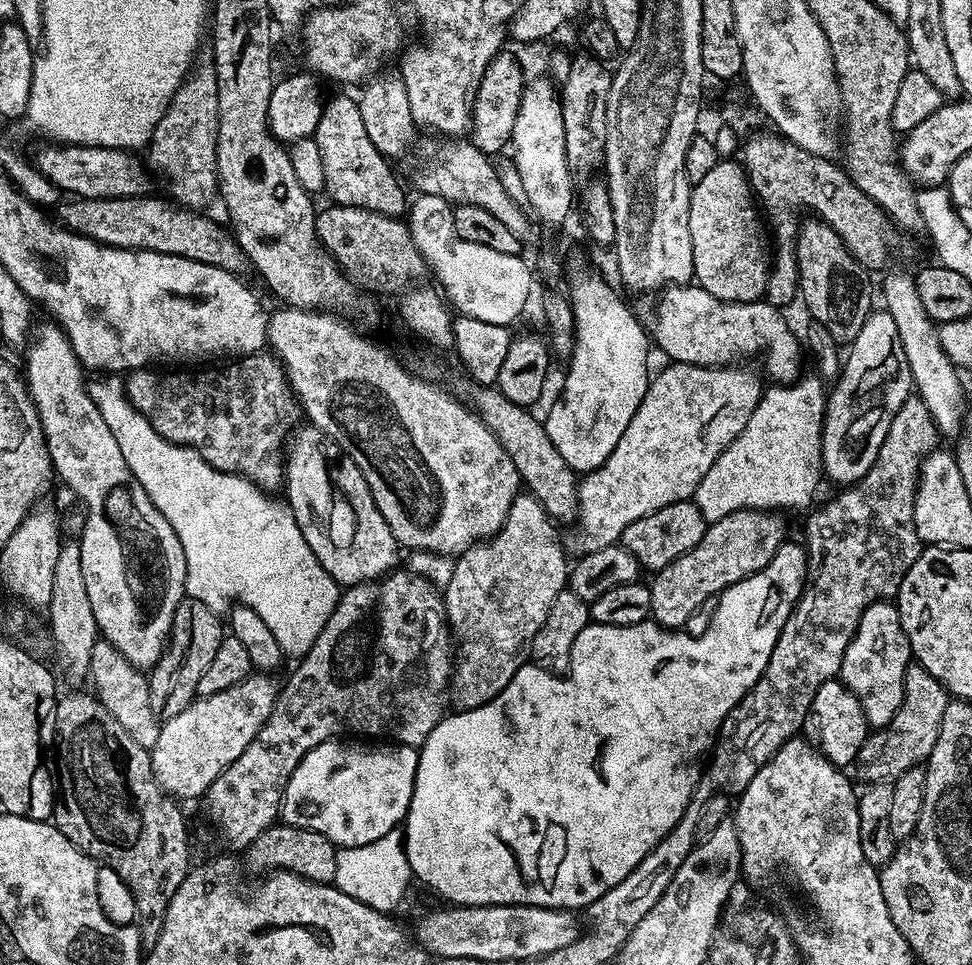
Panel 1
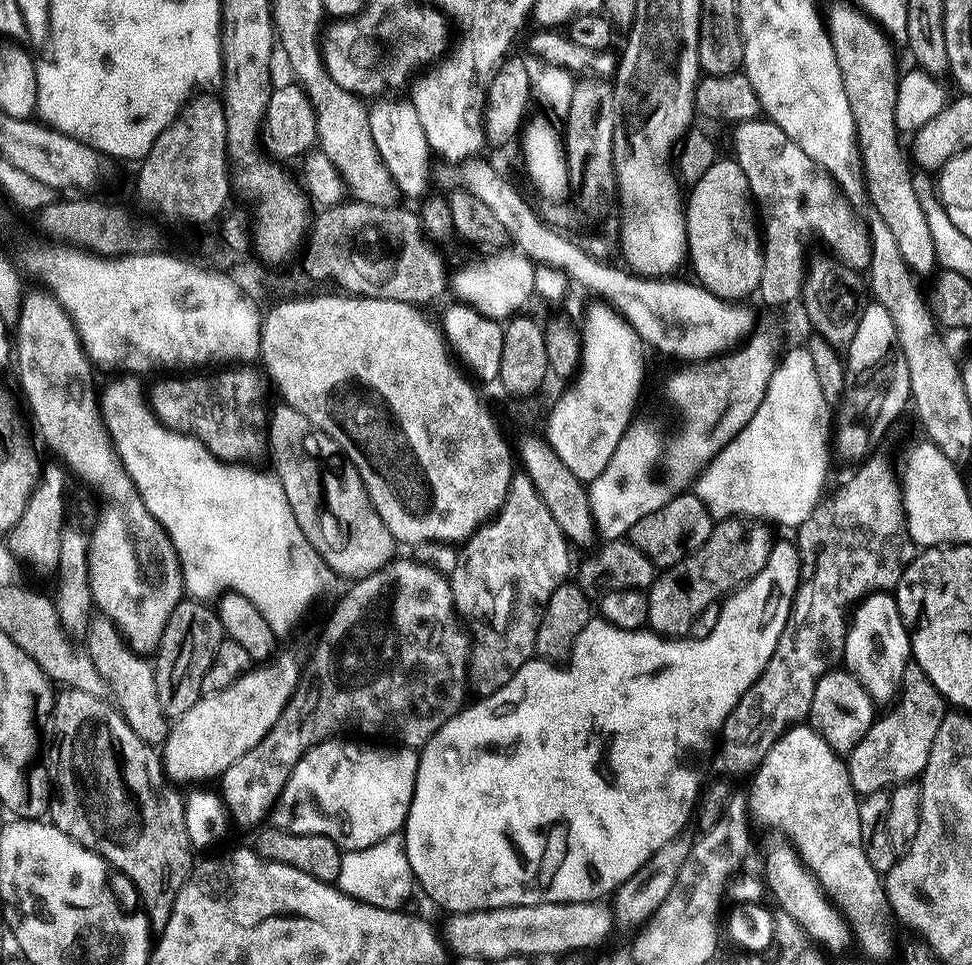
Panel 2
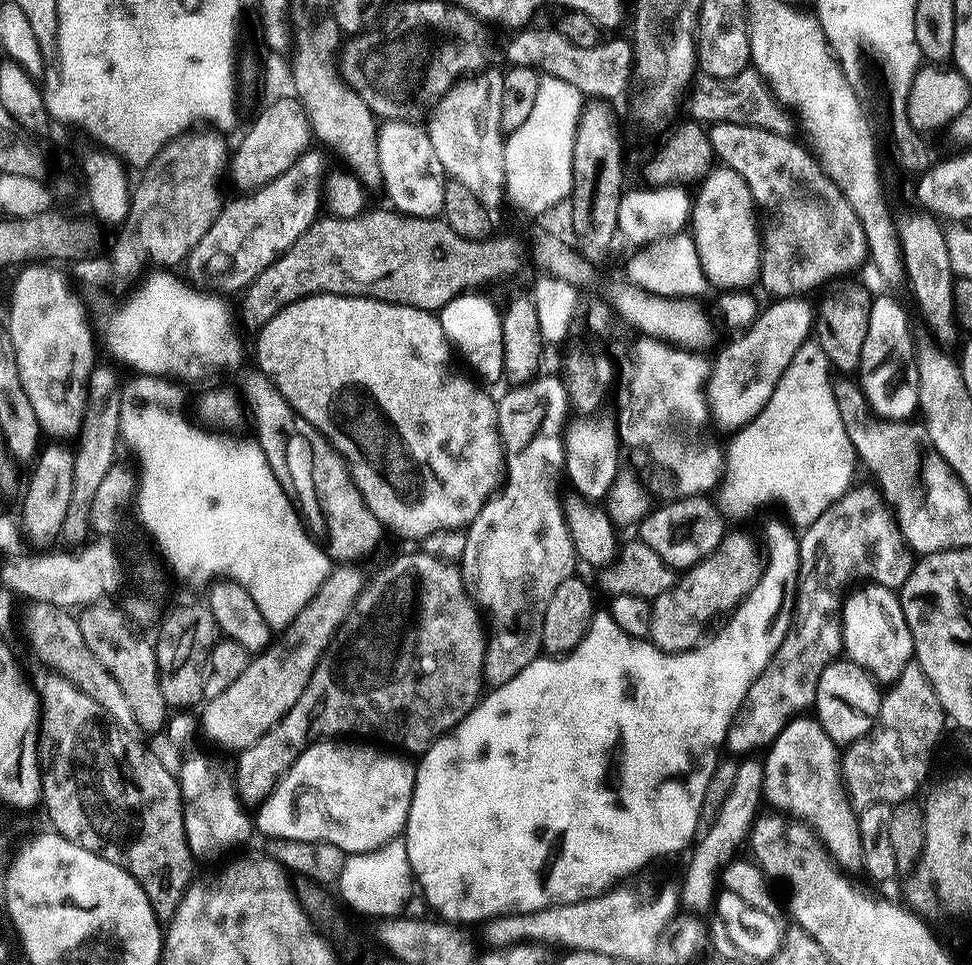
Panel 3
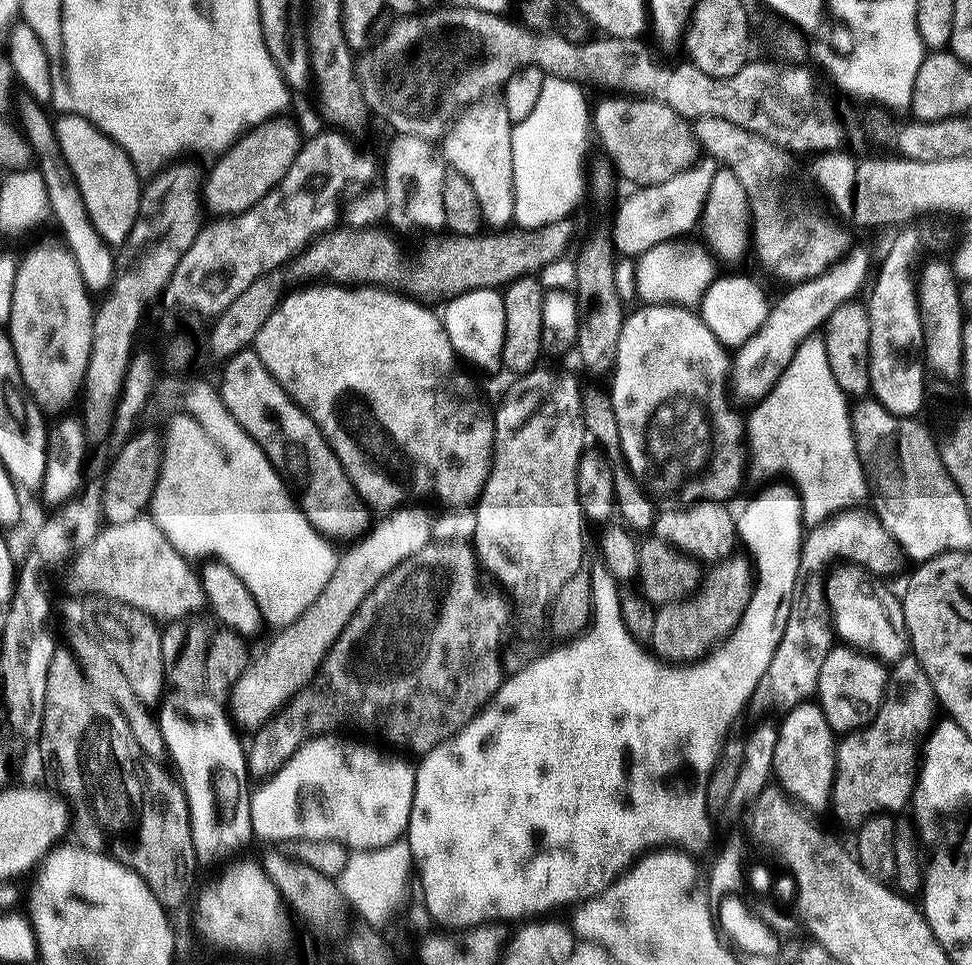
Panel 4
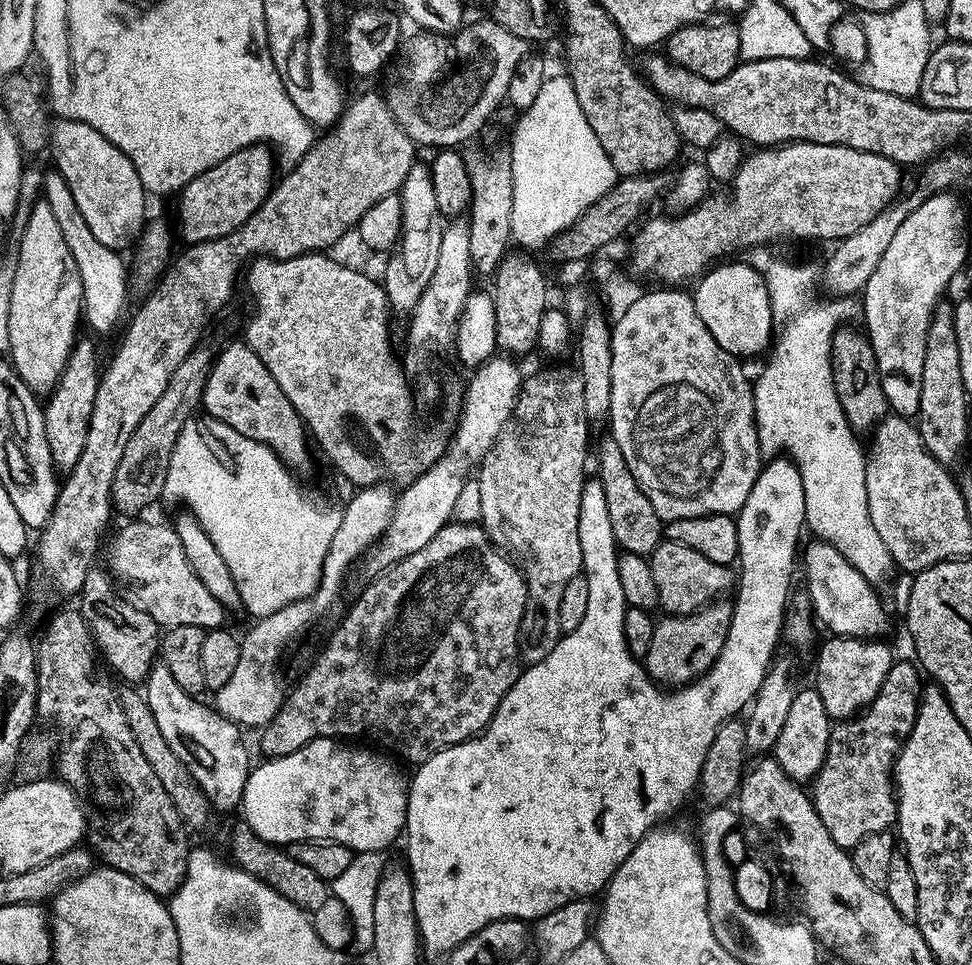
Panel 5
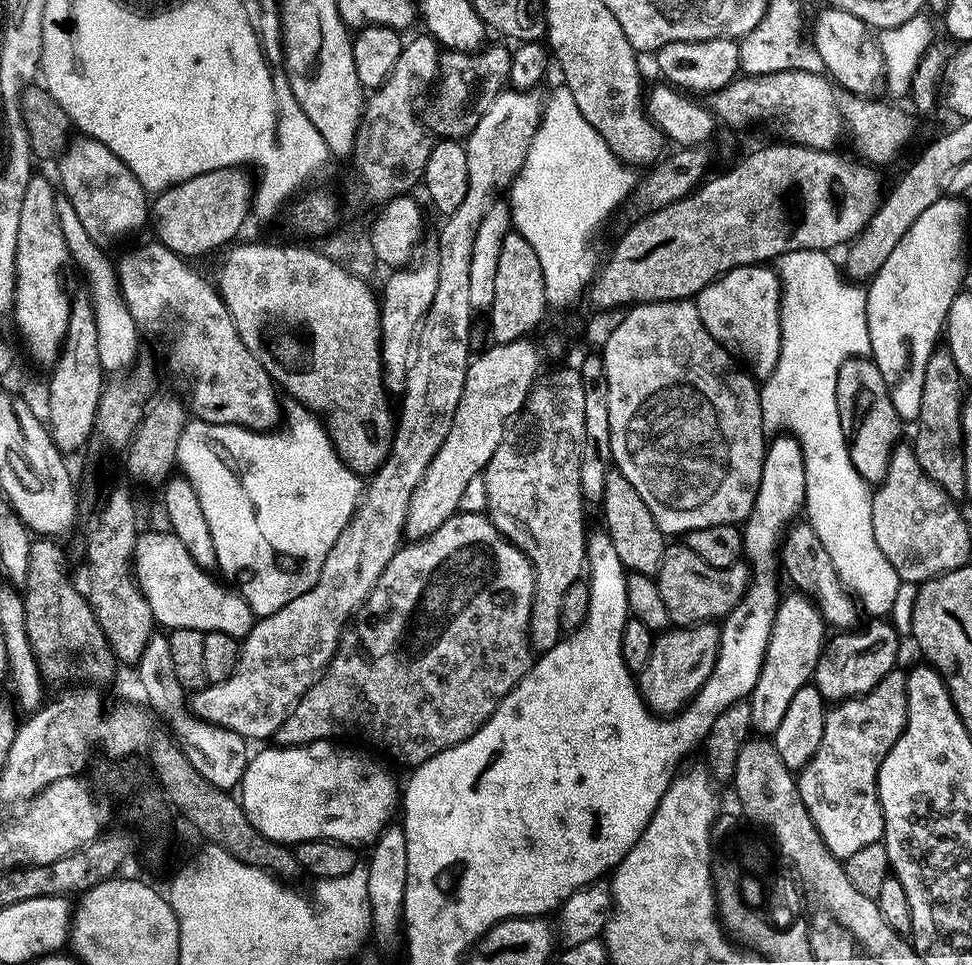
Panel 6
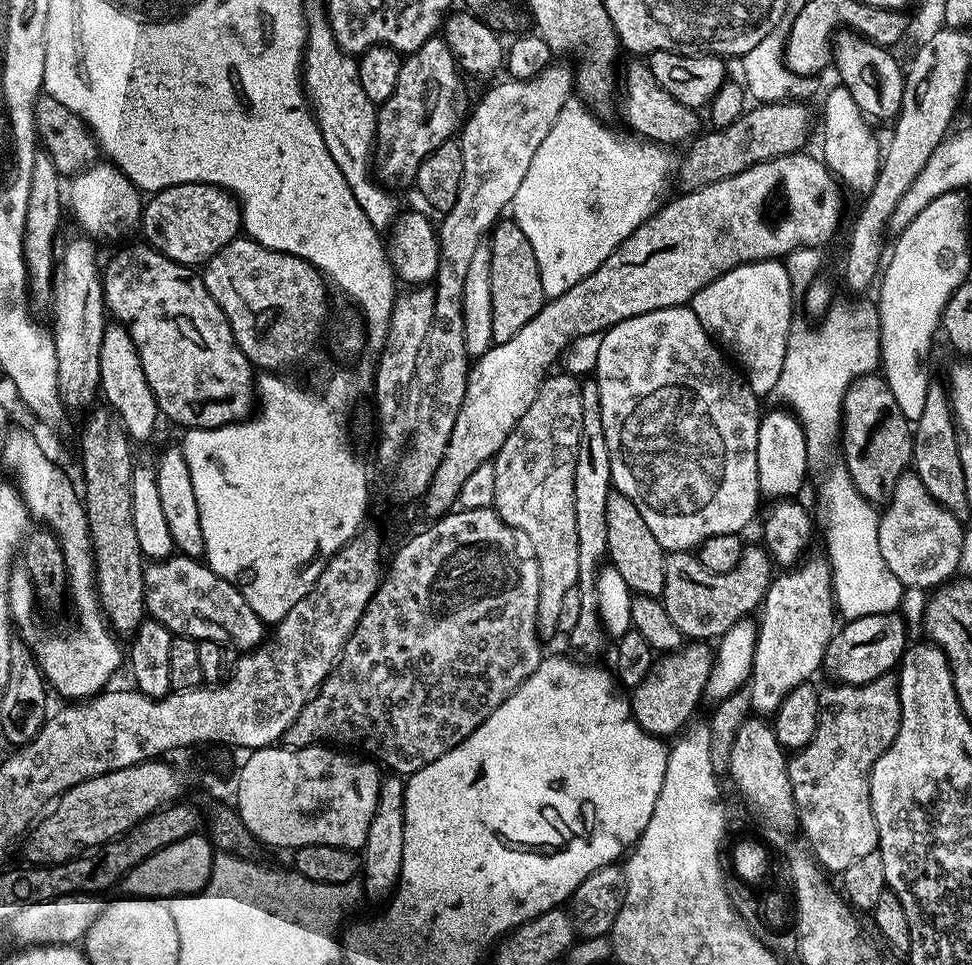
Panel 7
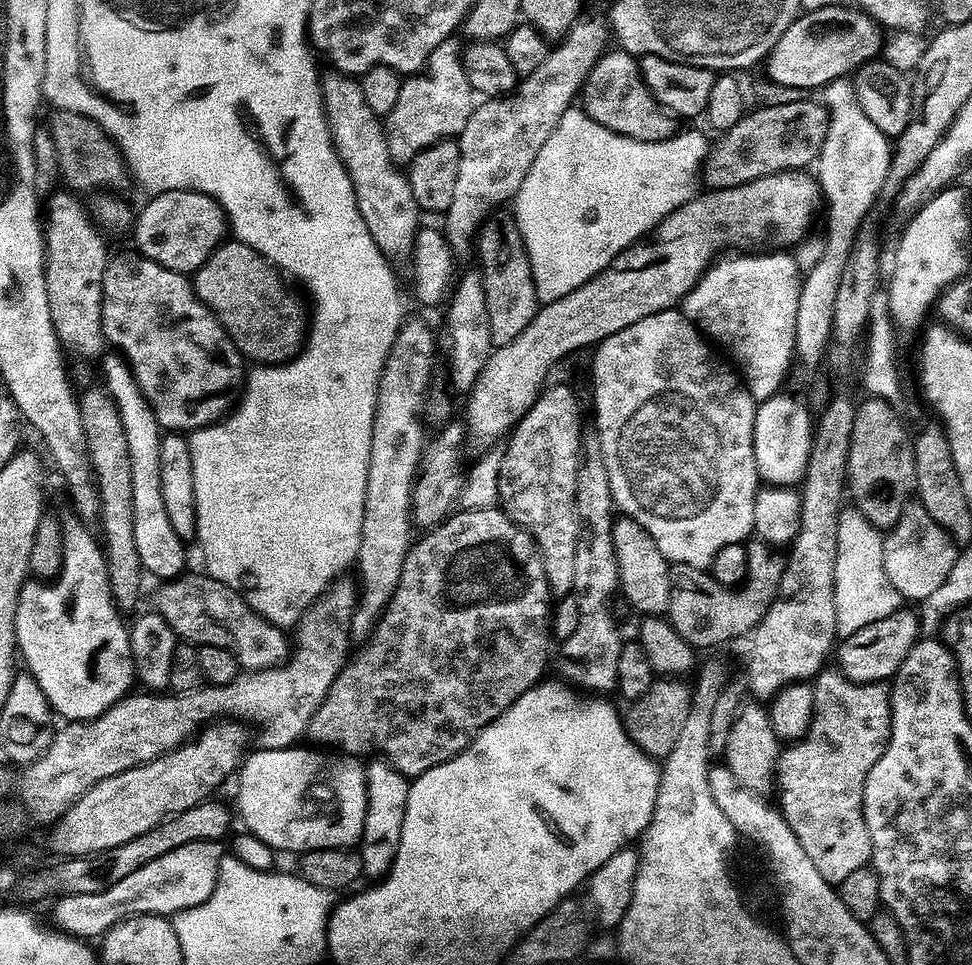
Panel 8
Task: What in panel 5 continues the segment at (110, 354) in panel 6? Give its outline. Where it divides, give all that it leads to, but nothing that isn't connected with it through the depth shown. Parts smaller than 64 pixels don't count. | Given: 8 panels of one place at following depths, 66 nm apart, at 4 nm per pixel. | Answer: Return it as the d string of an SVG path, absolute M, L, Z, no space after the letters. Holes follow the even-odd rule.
M51 170L43 173L42 198L50 202L50 210L54 210L58 227L66 237L66 246L70 246L70 254L74 254L74 266L78 266L78 278L82 278L82 294L84 295L83 319L97 332L95 335L108 336L125 319L128 308L128 276L129 269L119 251L104 246L94 238L93 231L86 226L78 205L74 202L70 186L60 171Z

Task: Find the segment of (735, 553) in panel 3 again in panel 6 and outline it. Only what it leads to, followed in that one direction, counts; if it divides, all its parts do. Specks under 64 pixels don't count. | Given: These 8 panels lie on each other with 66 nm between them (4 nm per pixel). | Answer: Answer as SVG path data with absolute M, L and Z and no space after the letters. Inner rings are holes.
M712 622L672 626L656 636L650 659L638 673L640 694L651 712L671 718L682 711L710 678L720 653L720 628Z

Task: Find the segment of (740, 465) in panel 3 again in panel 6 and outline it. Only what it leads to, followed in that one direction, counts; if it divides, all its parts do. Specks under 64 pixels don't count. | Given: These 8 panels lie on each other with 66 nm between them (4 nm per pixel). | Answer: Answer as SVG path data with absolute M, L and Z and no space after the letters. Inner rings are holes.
M803 248L790 250L776 257L774 271L780 280L780 357L778 366L759 385L760 405L765 429L787 430L800 443L806 470L806 494L803 511L808 511L806 522L818 534L826 554L834 562L844 587L858 601L859 607L869 612L869 617L884 618L896 604L902 581L894 570L890 558L878 550L874 542L874 522L872 521L873 485L858 474L848 453L848 439L842 430L842 418L838 414L838 370L844 360L852 356L868 356L872 351L870 326L866 306L868 289L842 275L841 269L831 260L823 248Z

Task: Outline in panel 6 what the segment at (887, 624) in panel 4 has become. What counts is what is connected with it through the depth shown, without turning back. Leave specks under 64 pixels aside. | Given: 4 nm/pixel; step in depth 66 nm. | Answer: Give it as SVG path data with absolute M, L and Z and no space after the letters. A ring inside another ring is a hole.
M807 522L793 523L783 533L782 543L778 549L778 560L782 565L783 575L785 572L796 583L793 585L797 589L812 596L821 615L831 627L833 624L836 630L848 630L857 623L857 621L855 622L856 612L858 613L857 601L844 587L838 570L834 570L834 562L830 558L830 554L826 554L826 546L822 546L818 534L814 534L814 530Z

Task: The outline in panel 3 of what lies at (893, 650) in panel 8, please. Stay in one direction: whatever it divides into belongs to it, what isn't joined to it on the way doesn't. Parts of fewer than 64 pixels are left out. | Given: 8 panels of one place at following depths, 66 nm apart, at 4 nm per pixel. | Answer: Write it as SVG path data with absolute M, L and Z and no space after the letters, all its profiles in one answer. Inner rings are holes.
M847 658L831 660L818 678L814 719L837 746L853 744L874 726L880 709L882 688L867 669Z

